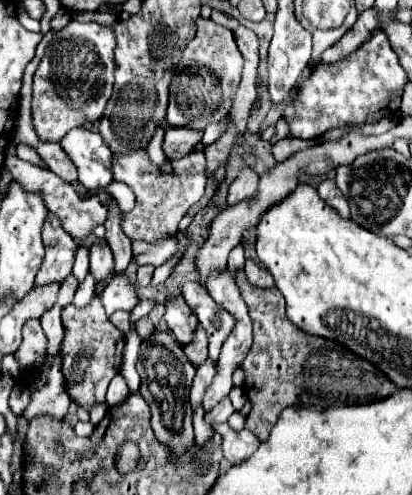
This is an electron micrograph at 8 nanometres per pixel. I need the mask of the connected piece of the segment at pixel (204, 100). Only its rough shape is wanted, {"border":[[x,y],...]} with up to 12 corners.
{"border":[[197,19],[167,121],[203,131],[239,87],[233,31]]}

